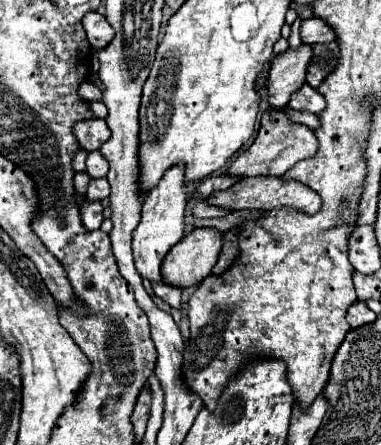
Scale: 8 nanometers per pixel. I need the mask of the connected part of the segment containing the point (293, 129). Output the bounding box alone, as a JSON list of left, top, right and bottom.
[227,109,317,177]

